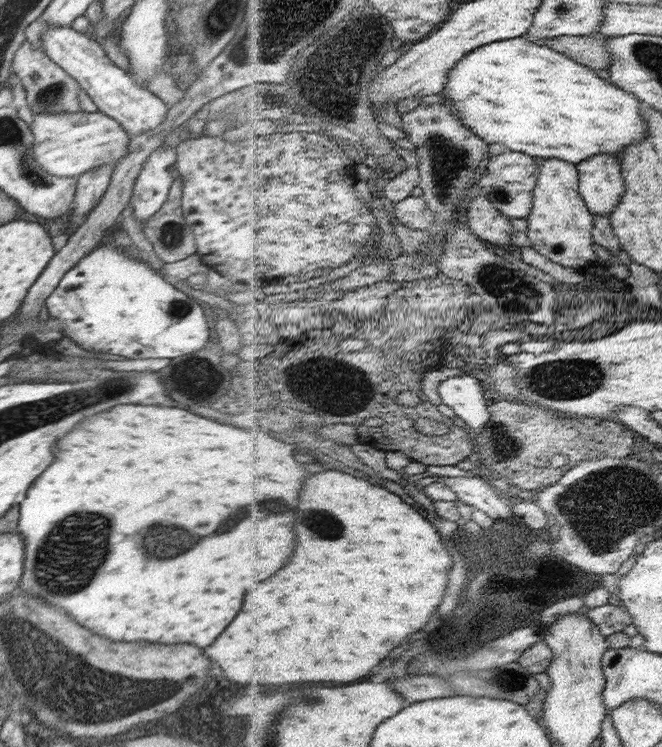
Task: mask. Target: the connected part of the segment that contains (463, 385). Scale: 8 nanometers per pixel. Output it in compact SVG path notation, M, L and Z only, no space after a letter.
M468 372L450 377L441 383L439 393L443 402L462 418L473 434L485 431L492 420L491 392L481 380Z

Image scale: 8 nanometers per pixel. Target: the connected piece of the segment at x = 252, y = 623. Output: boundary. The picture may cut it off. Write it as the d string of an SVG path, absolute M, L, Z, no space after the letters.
M325 469L320 474L312 474L302 492L302 504L298 512L298 548L294 558L286 568L282 568L272 580L268 580L268 588L252 588L246 592L246 606L240 608L238 616L228 624L222 636L204 650L204 654L220 664L226 676L236 684L298 684L298 682L356 682L368 676L384 658L390 656L394 648L398 648L408 636L426 628L432 620L434 612L444 602L450 572L454 568L454 556L442 540L438 528L424 518L412 504L404 502L398 494L388 490L384 485L356 478L352 474L337 470Z

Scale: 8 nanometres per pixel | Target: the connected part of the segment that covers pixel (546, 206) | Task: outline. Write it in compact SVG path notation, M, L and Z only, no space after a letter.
M539 157L540 178L535 188L535 207L529 216L529 237L536 251L567 268L576 270L598 261L593 235L596 215L581 192L579 165L564 159Z

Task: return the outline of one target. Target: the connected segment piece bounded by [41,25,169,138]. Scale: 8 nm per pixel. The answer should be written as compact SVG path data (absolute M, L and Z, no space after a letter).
M54 25L43 30L41 40L46 56L76 79L82 90L94 101L98 111L117 120L130 138L148 130L156 130L164 124L169 110L165 102L148 88L136 84L126 70L116 66L102 49L100 41L71 27Z

